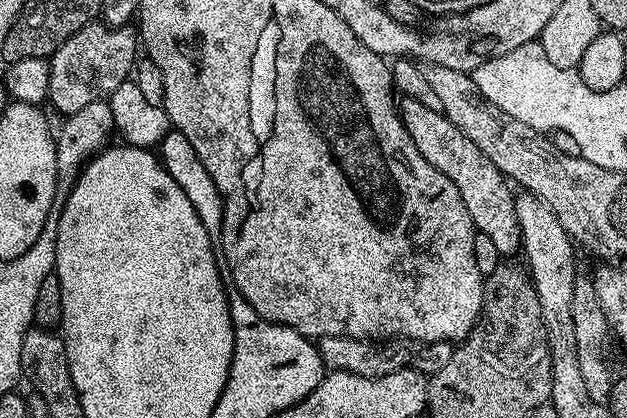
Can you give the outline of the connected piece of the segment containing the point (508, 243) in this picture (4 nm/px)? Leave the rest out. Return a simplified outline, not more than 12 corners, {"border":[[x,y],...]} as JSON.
{"border":[[399,109],[422,157],[457,186],[474,231],[518,253],[503,173],[440,111]]}

